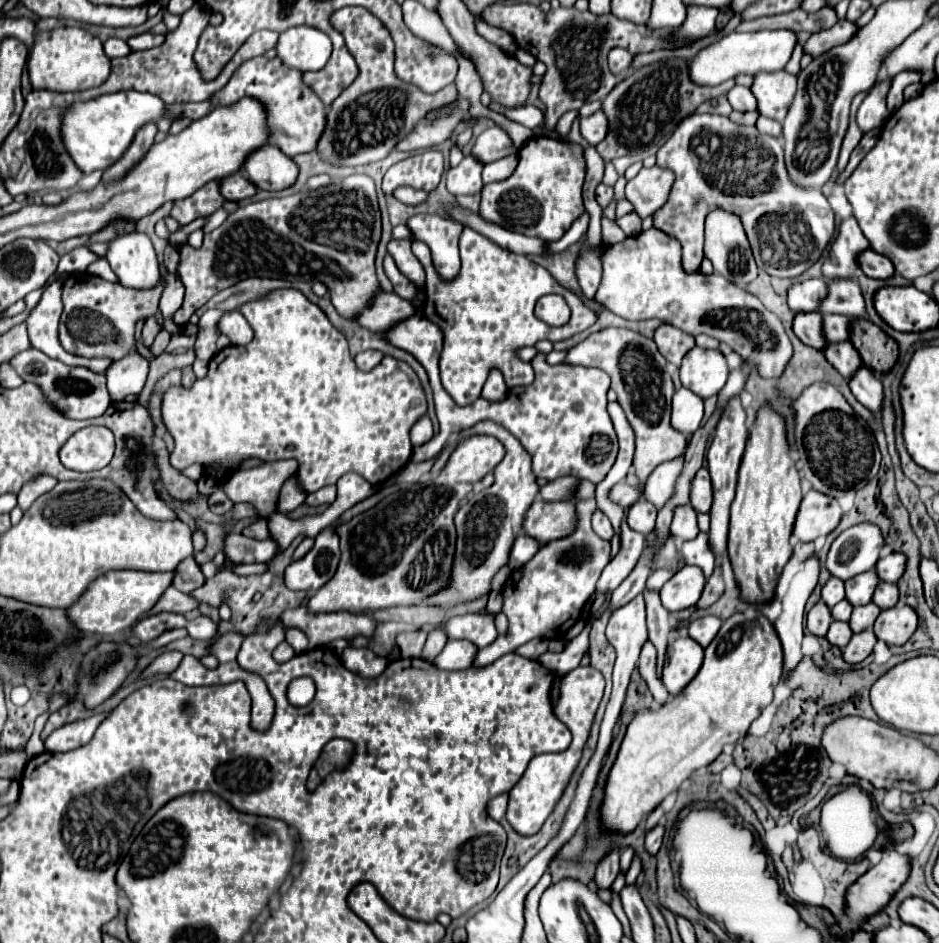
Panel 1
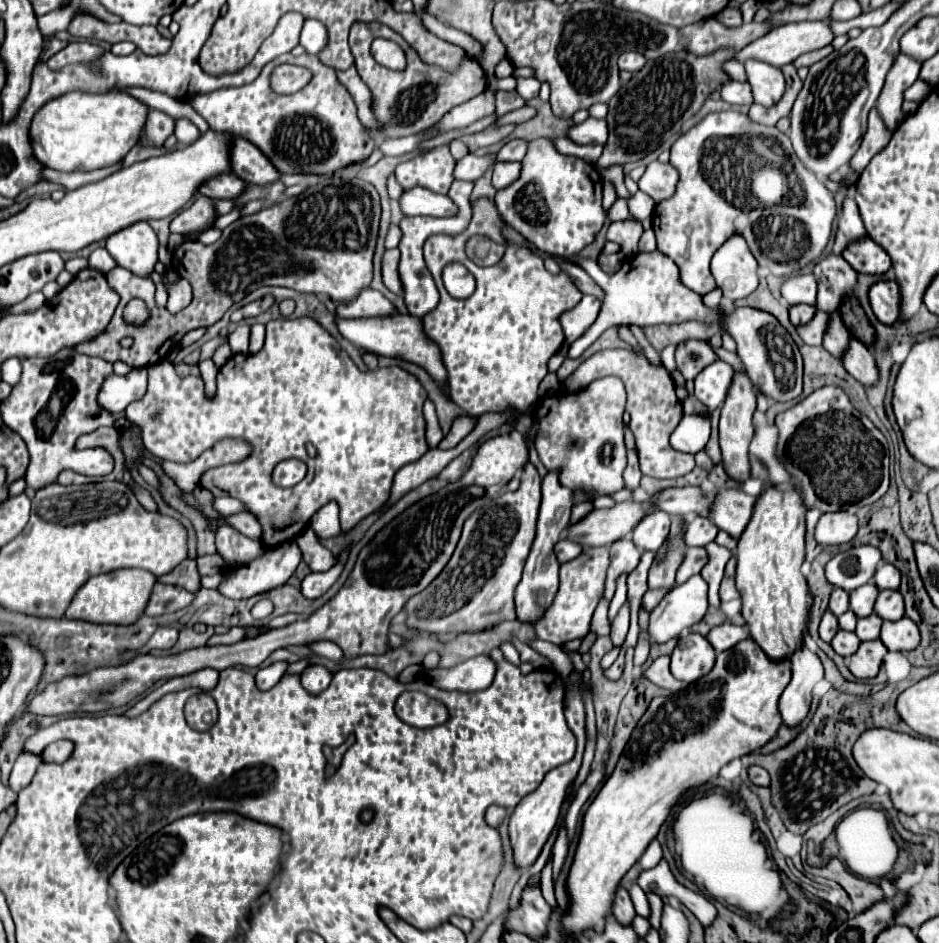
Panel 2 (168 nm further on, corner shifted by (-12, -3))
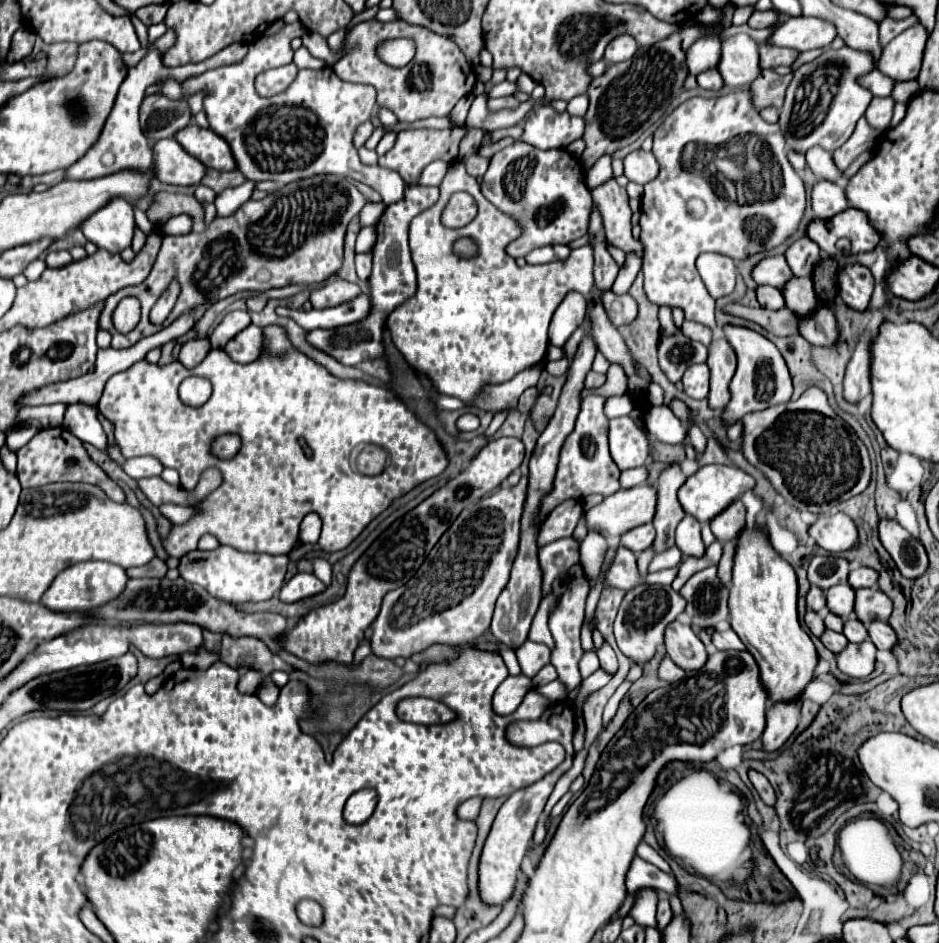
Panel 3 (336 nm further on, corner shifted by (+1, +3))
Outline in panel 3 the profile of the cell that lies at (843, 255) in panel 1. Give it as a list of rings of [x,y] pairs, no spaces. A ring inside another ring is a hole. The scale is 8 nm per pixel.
[[[818,180],[810,194],[812,210],[820,220],[830,220],[838,212],[844,212],[848,208],[848,200],[844,194],[844,186],[830,182],[830,180]]]

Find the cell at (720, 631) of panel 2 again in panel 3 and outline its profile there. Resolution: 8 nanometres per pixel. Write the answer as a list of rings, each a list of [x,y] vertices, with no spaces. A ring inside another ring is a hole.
[[[732,628],[714,632],[712,642],[714,642],[714,646],[716,646],[718,650],[746,650],[744,644],[742,644],[742,640],[738,638],[738,634],[736,634]]]

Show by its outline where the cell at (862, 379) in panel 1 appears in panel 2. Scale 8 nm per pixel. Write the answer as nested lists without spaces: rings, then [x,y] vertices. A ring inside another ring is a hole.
[[[857,338],[851,340],[851,346],[843,356],[843,366],[865,388],[871,388],[879,382],[879,368],[875,364],[873,354]]]

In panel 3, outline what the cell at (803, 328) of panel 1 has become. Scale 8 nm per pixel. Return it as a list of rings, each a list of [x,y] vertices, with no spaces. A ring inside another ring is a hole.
[[[758,286],[758,288],[756,288],[756,298],[758,298],[758,302],[760,302],[762,308],[770,308],[770,310],[780,310],[780,308],[784,308],[782,292],[780,292],[778,288]]]

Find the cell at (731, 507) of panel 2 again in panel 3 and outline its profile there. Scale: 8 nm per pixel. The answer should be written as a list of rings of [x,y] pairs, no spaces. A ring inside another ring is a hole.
[[[736,500],[734,504],[730,504],[726,508],[726,512],[712,518],[710,526],[712,526],[712,534],[716,536],[716,540],[720,540],[720,542],[736,540],[740,536],[740,532],[744,530],[744,526],[746,526],[746,508],[744,508],[744,504],[740,500]]]

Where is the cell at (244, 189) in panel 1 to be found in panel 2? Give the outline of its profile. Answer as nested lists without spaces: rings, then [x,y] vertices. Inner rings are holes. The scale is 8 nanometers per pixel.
[[[221,174],[211,178],[211,182],[205,182],[199,188],[199,194],[215,200],[235,200],[245,192],[245,188],[247,184],[241,178],[235,178],[235,174]]]

